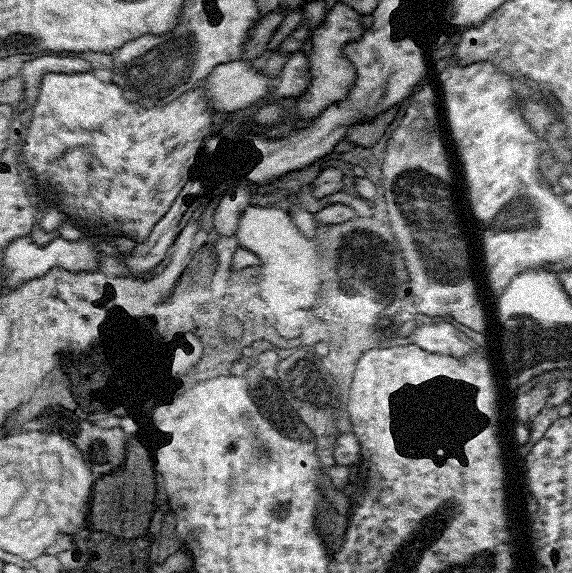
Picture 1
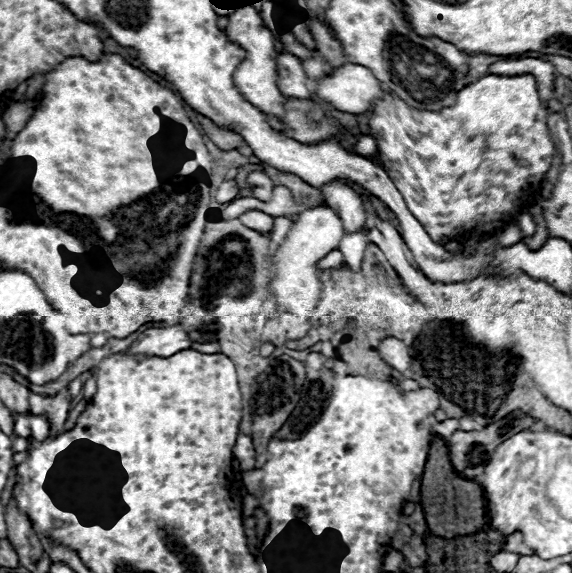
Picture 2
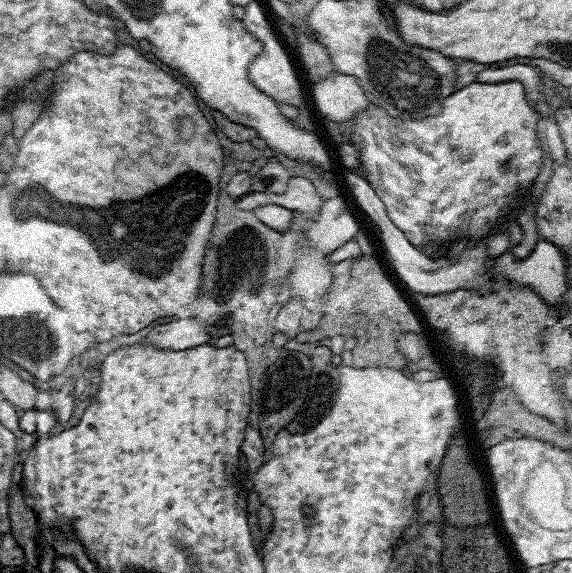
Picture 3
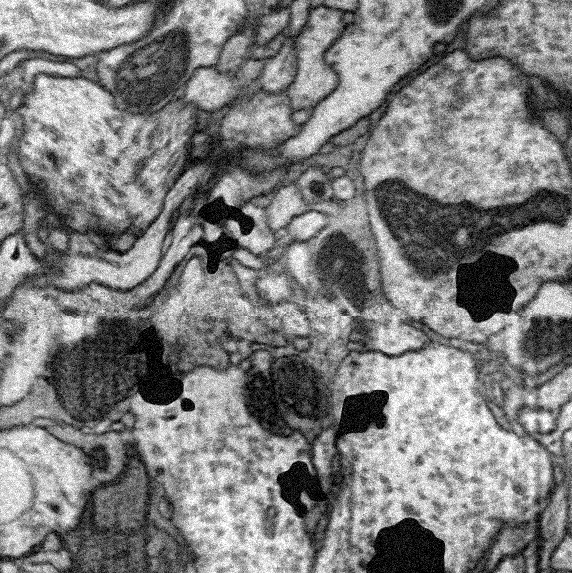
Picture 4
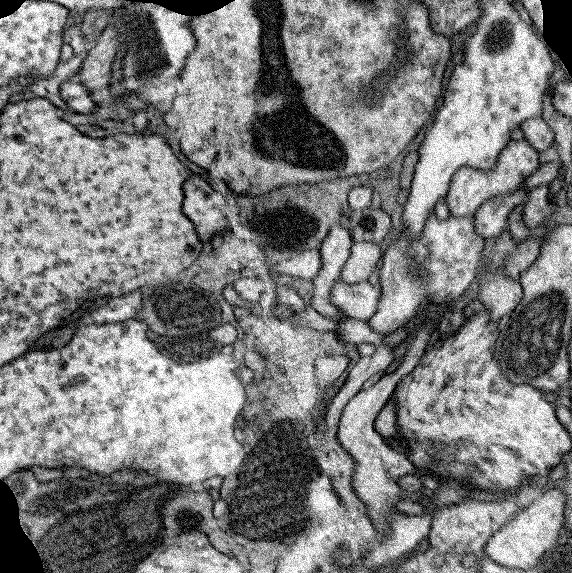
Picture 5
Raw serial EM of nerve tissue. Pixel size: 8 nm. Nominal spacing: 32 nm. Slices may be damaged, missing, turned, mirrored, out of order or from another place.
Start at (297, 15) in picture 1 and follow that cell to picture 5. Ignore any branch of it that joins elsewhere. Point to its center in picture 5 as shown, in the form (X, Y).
(537, 210)

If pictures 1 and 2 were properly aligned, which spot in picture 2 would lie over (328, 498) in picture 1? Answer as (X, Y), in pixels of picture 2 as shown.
(258, 501)

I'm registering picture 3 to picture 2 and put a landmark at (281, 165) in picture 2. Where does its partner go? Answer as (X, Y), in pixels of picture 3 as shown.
(298, 157)

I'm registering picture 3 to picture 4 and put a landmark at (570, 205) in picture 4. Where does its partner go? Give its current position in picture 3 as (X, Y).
(9, 201)

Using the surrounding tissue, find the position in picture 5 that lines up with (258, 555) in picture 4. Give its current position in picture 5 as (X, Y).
(44, 406)

